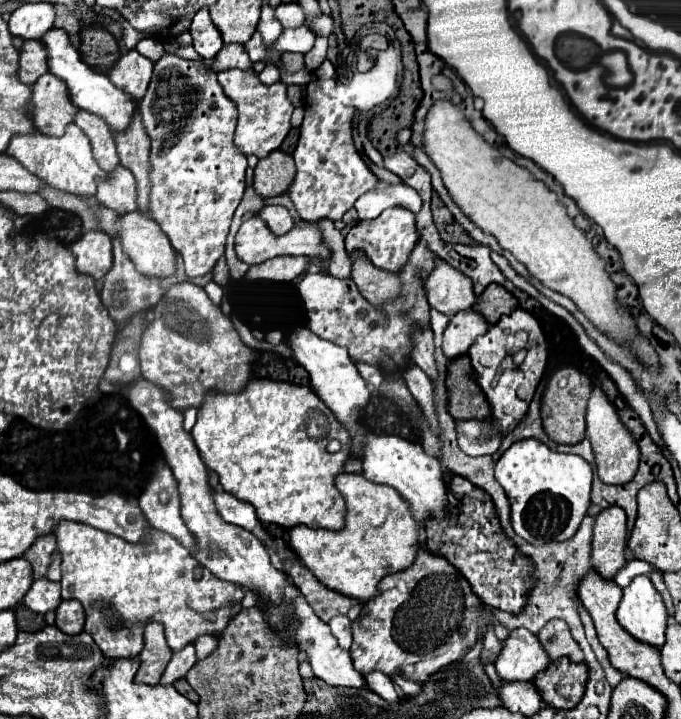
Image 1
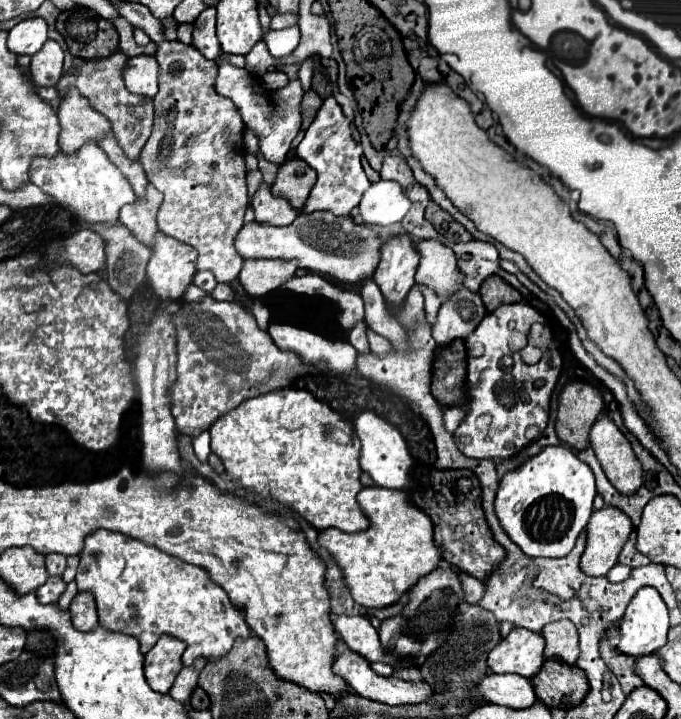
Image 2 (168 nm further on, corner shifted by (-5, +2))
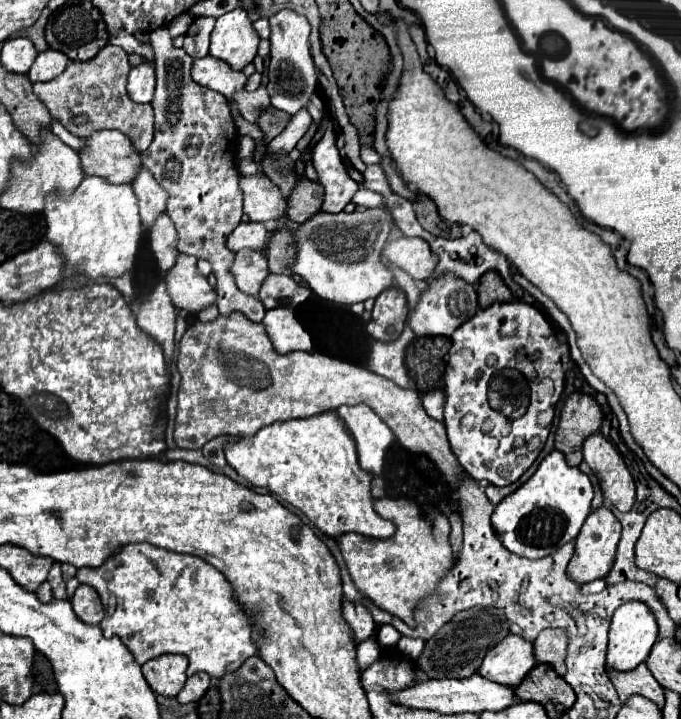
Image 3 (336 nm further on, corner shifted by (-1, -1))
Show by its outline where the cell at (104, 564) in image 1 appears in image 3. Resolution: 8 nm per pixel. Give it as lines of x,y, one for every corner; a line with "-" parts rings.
137,543
123,547
103,567
79,569
77,579
97,589
103,601
103,635
119,637
139,665
163,653
181,653
189,659
187,675
205,671
221,679
259,651
251,637
253,617
235,601
223,573
199,557

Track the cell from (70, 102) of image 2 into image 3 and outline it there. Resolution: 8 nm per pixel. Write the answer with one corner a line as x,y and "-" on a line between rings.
95,131
95,135
87,139
87,147
79,151
79,155
83,157
83,171
87,171
87,175
103,177
113,185
133,183
143,167
141,153
131,145
131,139
127,139
127,135
123,135
121,131

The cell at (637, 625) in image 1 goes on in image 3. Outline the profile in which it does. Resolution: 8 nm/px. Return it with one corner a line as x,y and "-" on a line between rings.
625,603
611,617
609,629
609,649
607,649
607,667
613,671
633,671
639,663
643,663
657,641
657,621
645,603

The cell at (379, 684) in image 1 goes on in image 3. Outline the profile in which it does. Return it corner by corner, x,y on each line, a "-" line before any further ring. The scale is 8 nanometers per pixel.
375,637
361,641
357,645
357,663
361,665
361,669
367,669
375,659
379,659
379,651
381,651
381,647
375,641

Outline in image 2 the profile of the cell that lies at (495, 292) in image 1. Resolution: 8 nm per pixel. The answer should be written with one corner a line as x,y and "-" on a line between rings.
491,276
483,282
481,290
479,290
483,302
485,302
485,308
489,312
493,312
495,308
499,308
501,304
513,304
513,302
521,302
521,294
511,286
507,284
501,276

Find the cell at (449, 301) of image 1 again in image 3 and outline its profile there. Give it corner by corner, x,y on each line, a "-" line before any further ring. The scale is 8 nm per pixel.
399,237
395,241
387,241
381,255
387,263
403,269
415,281
427,279
437,263
429,245
417,237

